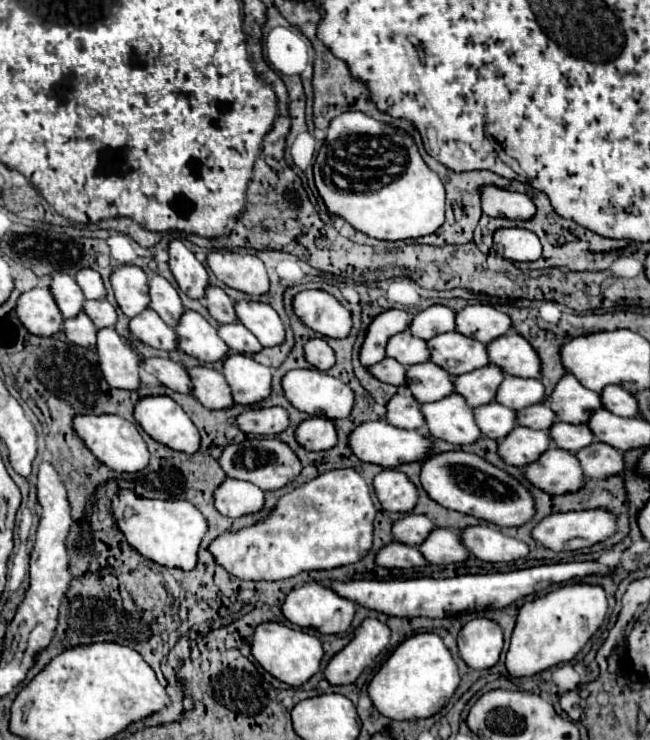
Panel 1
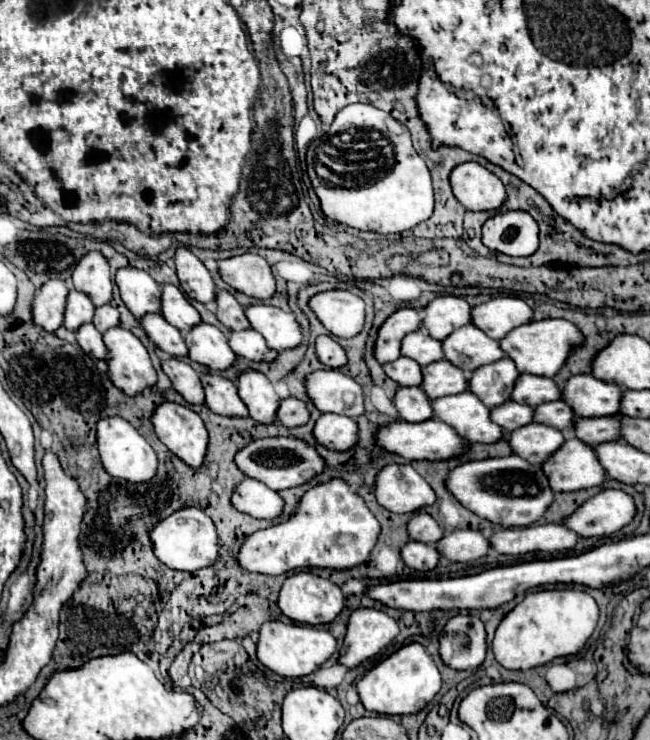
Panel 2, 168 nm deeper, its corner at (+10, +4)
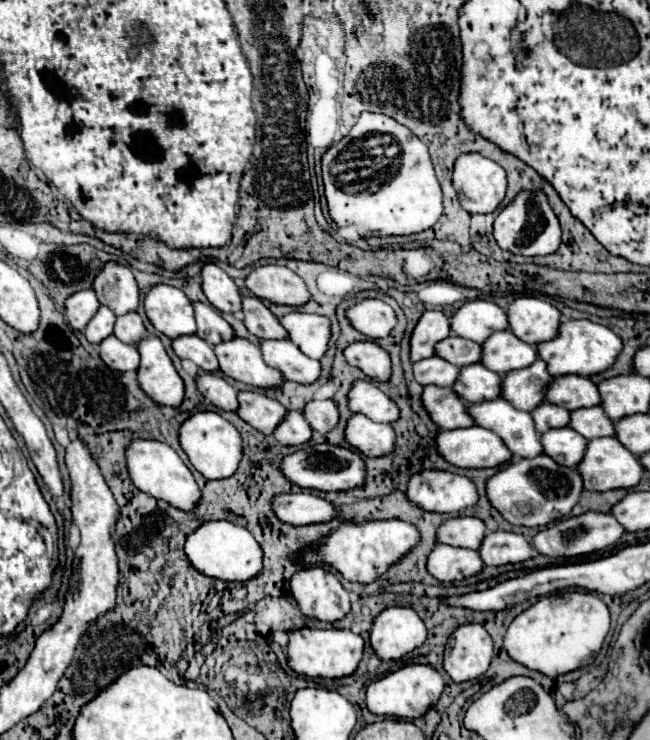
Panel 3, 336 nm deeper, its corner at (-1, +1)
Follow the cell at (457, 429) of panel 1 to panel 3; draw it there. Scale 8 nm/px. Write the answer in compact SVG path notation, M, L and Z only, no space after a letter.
M504 398L470 404L468 412L478 426L496 432L516 456L534 458L542 454L540 432L536 430L530 412L514 408Z

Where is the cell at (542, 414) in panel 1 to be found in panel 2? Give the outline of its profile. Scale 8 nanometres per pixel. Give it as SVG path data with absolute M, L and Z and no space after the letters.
M551 401L545 405L537 405L533 409L537 413L537 417L533 417L537 423L549 425L553 429L571 429L573 427L573 411L563 403L563 401Z

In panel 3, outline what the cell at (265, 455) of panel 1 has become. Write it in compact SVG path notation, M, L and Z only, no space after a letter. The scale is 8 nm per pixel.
M316 444L316 446L304 446L302 450L286 456L282 460L282 472L284 476L298 484L300 488L316 488L322 492L342 492L350 488L364 486L366 480L366 464L362 456L350 448L342 446L332 446L332 444Z

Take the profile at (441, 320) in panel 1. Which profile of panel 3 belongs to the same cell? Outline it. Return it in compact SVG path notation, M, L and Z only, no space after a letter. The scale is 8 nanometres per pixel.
M490 300L464 302L462 308L450 318L450 326L458 336L480 344L488 340L492 332L510 328L506 310Z

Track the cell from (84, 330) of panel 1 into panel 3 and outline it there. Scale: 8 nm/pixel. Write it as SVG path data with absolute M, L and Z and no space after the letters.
M108 336L106 340L102 340L98 350L100 350L100 358L112 370L118 370L118 372L134 370L136 372L138 366L140 366L138 350L134 346L120 342L116 336Z

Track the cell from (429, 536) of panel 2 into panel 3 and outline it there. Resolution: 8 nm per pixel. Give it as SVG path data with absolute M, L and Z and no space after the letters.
M458 516L446 520L438 528L438 542L450 544L450 546L460 546L460 548L480 548L488 528L480 518L474 516Z

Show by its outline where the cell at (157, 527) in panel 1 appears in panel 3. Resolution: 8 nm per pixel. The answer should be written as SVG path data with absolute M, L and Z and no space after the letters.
M226 520L202 524L196 532L192 532L186 538L184 550L186 550L188 560L198 572L218 578L218 580L246 582L250 578L256 578L262 572L262 546L246 528L240 528Z

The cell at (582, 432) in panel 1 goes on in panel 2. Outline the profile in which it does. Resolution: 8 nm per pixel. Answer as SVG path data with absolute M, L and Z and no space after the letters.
M619 413L609 417L595 417L595 419L577 417L577 429L573 429L573 433L577 439L585 441L587 445L613 441L619 439L619 419L621 419Z

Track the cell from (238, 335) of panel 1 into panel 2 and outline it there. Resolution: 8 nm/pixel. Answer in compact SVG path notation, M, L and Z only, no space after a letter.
M253 329L231 331L227 335L227 341L229 341L231 349L235 351L235 355L241 355L241 357L251 359L251 361L271 361L277 355L277 351L269 349L265 339Z

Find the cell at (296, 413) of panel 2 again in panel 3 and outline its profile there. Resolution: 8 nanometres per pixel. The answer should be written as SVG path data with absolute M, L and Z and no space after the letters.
M312 400L304 408L304 418L318 434L328 434L332 428L336 428L340 420L340 412L334 400Z

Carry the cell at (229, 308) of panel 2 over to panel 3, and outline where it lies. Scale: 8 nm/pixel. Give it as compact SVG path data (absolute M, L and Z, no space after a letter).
M256 296L244 298L244 324L246 328L262 338L262 340L284 340L288 338L286 328L280 324L280 320L264 306L264 302Z

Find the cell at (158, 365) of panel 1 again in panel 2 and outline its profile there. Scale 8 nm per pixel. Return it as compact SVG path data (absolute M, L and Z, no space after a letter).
M171 357L167 361L161 361L161 367L165 375L171 379L173 389L181 393L187 403L199 403L199 405L203 403L205 395L203 395L203 387L199 381L199 373L191 365Z

